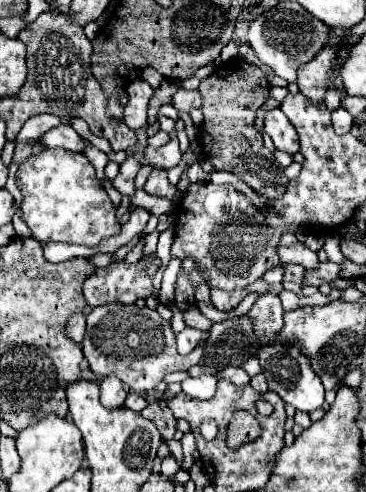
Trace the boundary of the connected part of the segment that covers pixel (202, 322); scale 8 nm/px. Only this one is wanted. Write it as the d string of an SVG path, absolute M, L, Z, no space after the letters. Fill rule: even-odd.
M192 306L184 311L184 320L187 326L209 331L213 322L206 318L196 306Z

